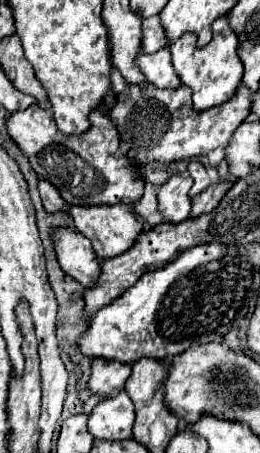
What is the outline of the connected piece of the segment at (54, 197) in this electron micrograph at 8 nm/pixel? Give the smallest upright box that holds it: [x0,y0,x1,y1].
[38,179,66,213]

